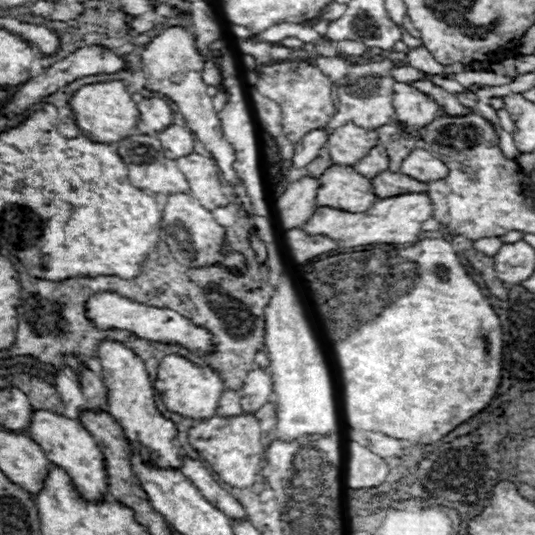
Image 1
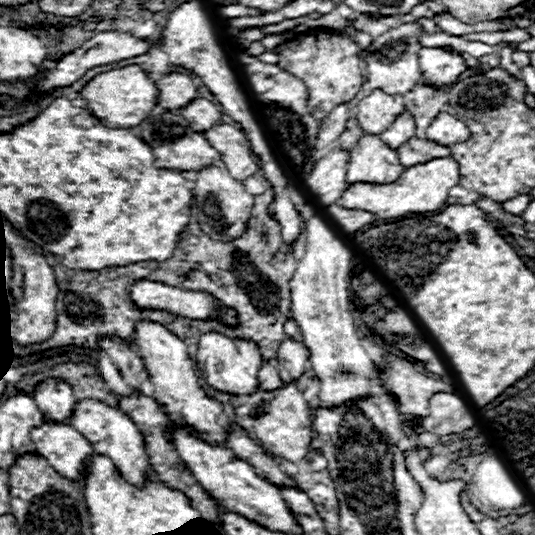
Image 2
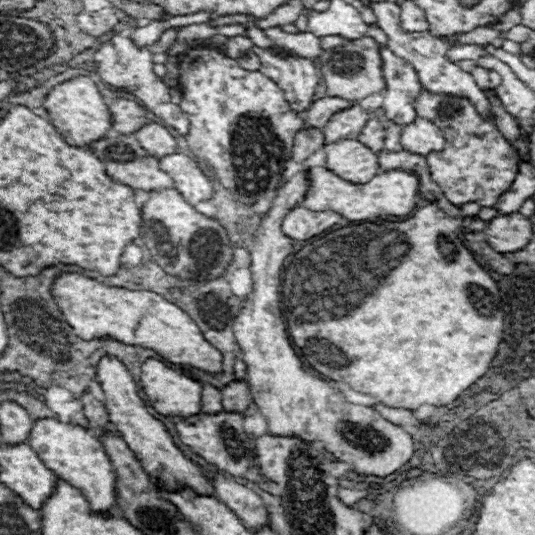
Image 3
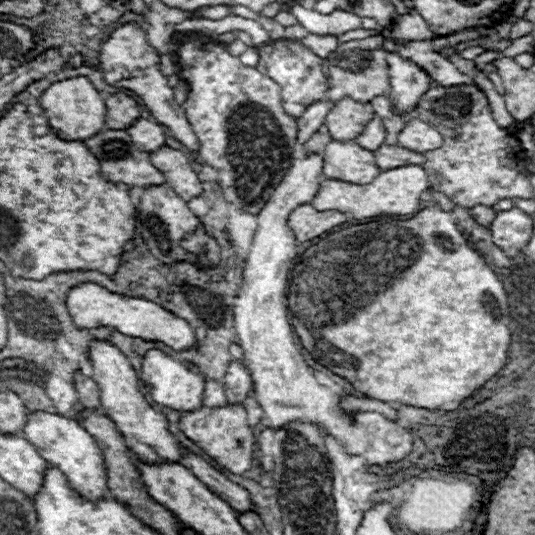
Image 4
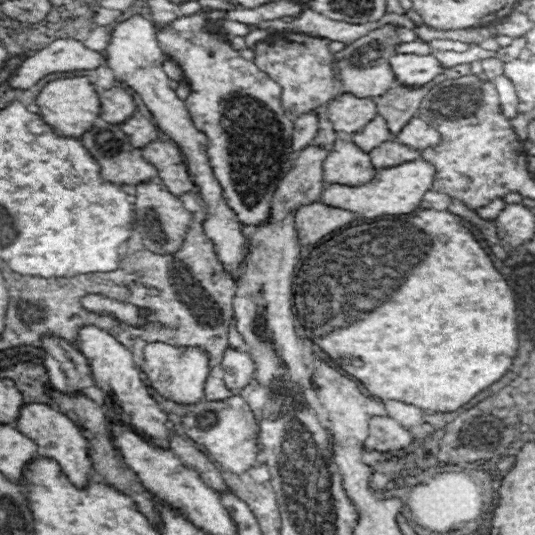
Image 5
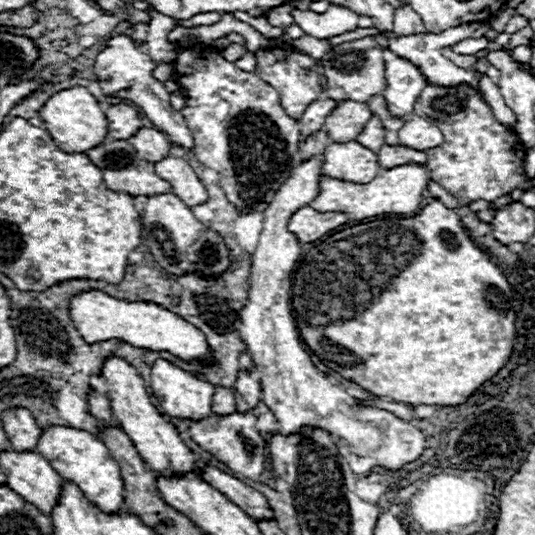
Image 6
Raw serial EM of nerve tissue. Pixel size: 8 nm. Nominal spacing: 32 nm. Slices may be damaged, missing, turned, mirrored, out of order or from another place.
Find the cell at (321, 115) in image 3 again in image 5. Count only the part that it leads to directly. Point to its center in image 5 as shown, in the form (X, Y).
(307, 127)

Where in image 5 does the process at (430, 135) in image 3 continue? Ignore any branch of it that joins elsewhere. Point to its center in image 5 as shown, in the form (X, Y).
(417, 133)

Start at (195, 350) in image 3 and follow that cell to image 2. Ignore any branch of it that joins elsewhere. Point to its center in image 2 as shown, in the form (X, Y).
(193, 305)

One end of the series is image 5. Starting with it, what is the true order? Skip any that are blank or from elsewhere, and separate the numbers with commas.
5, 2, 1, 4, 6, 3

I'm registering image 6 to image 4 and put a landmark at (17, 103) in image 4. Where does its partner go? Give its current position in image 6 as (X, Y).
(16, 116)

